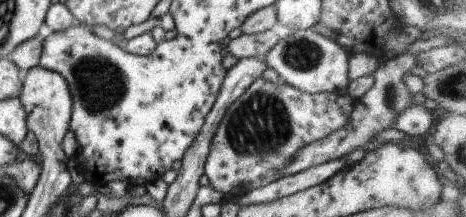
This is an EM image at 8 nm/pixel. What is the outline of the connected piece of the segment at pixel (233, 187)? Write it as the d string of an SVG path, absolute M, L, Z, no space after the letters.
M257 78L227 109L217 126L209 151L204 161L204 173L209 178L210 185L218 190L223 200L236 200L246 192L266 186L284 177L284 168L294 158L295 154L310 143L326 138L334 131L347 125L354 110L356 98L346 92L320 93L311 95L302 92L282 80L271 82Z

